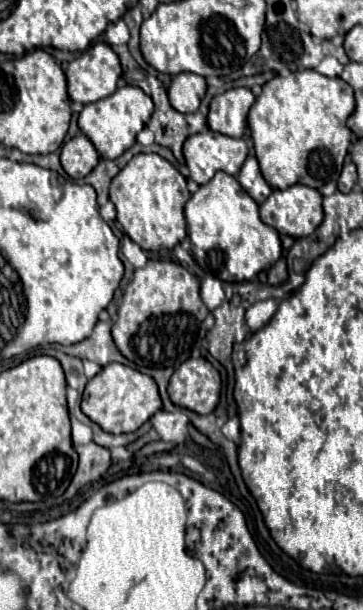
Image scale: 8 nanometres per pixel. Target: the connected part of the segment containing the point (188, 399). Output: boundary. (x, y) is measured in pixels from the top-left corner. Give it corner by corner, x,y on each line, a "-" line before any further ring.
186,359
170,377
168,395
174,405
208,415
220,399
220,373
206,359

